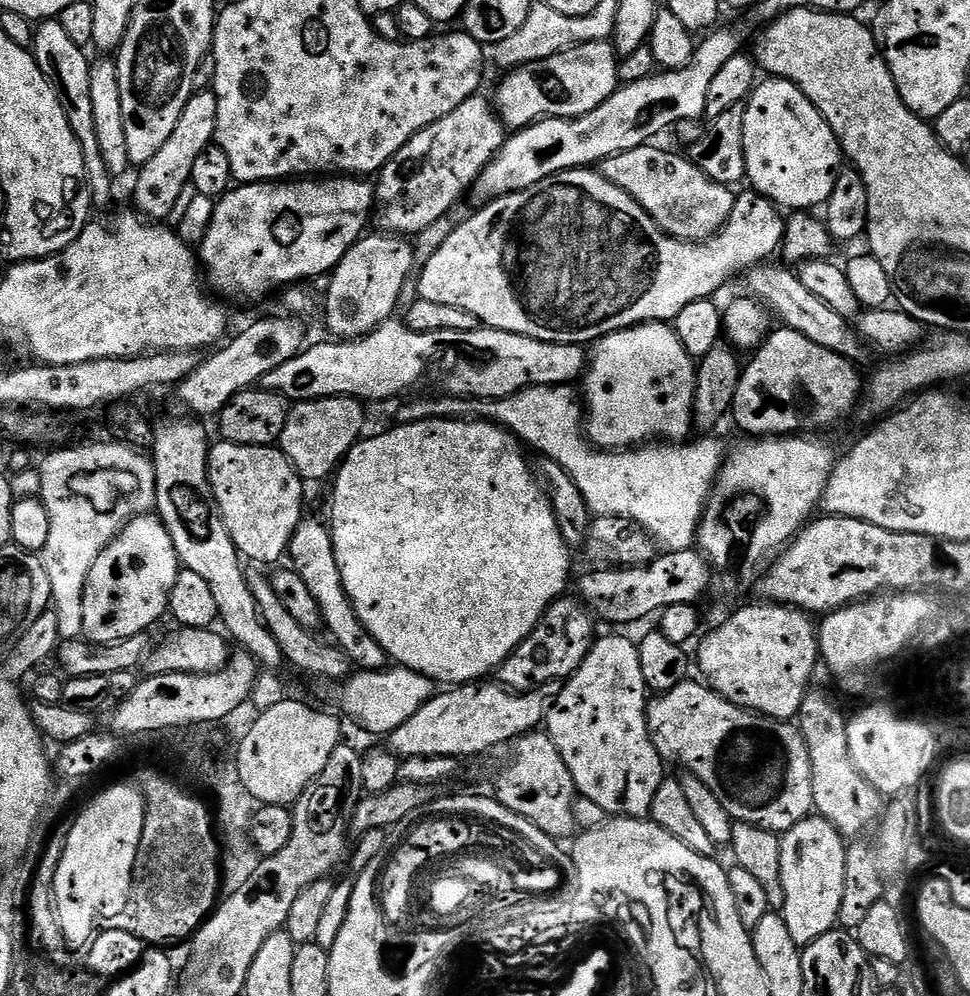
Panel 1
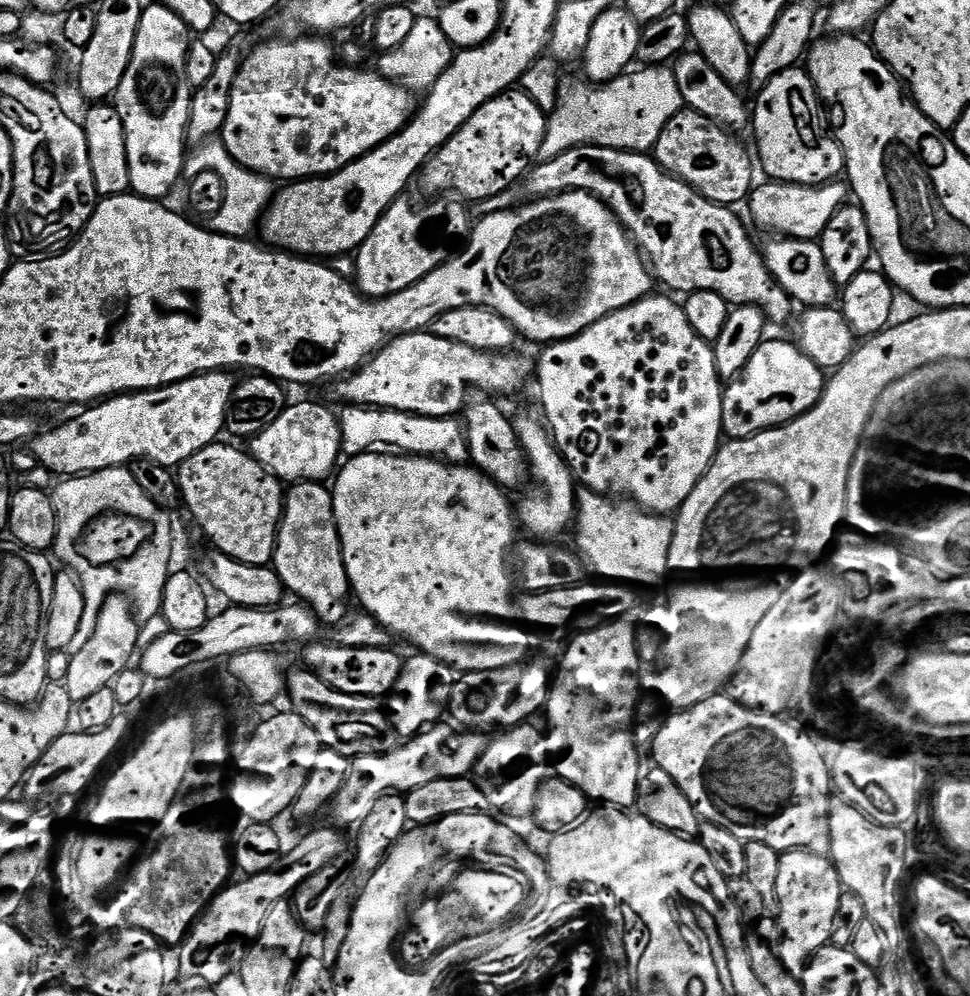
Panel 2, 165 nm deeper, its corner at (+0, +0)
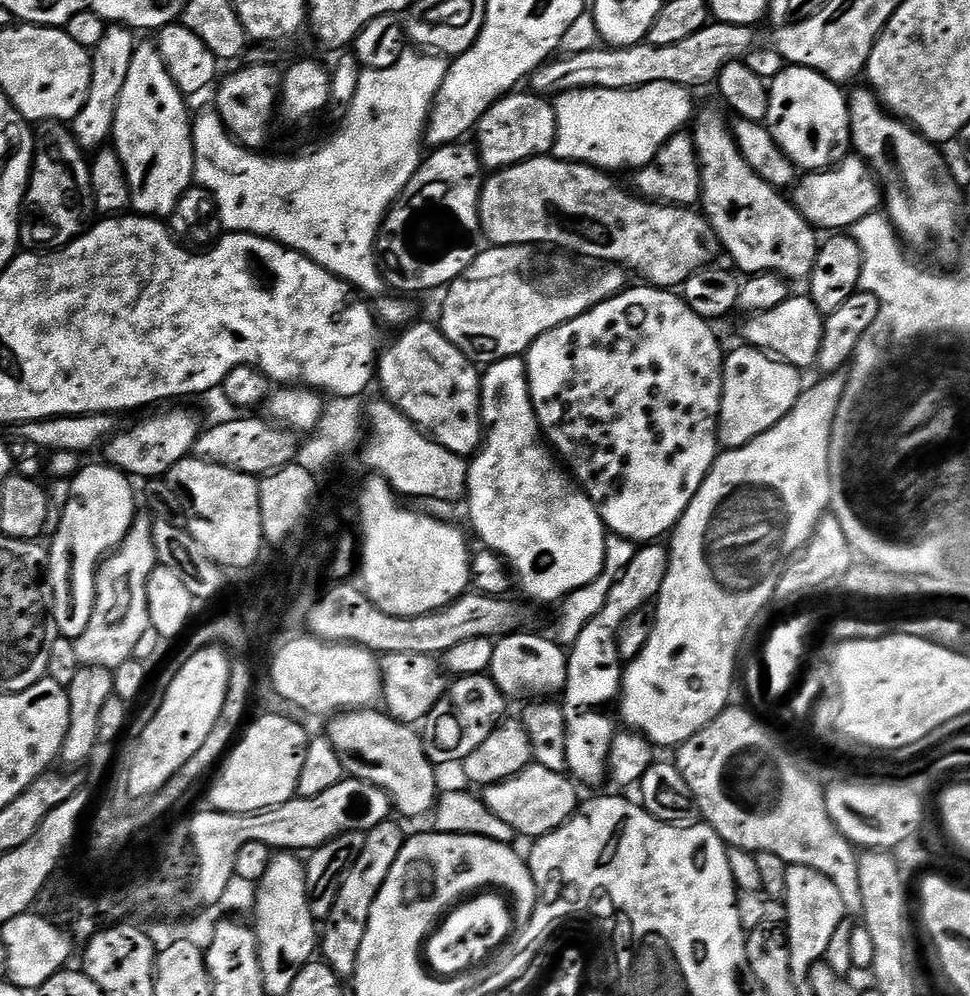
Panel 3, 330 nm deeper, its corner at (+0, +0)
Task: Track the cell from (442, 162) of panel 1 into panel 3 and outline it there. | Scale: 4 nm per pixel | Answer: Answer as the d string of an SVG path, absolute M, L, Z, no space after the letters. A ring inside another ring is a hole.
M519 92L496 101L474 129L480 163L485 169L512 167L535 156L547 156L552 151L556 141L555 107L543 96Z

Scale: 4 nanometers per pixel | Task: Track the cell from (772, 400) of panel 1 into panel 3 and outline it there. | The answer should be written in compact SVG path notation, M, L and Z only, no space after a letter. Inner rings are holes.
M741 347L729 351L724 358L718 425L718 444L724 450L746 446L753 438L761 436L779 420L786 418L802 391L801 369L759 348Z

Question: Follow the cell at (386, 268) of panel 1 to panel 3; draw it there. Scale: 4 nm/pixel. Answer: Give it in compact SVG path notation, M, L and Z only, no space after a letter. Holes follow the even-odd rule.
M445 144L429 151L384 219L376 251L389 289L397 288L400 294L447 289L482 251L479 222L482 165L477 149L469 144Z

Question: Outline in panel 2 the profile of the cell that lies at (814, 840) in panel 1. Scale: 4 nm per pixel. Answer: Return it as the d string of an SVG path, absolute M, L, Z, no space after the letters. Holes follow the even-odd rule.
M801 848L794 852L785 852L778 862L778 932L782 939L778 944L780 961L790 974L803 977L808 969L808 963L820 948L829 947L834 922L838 918L838 902L844 896L846 889L840 882L838 870L832 865L828 856L819 856Z

